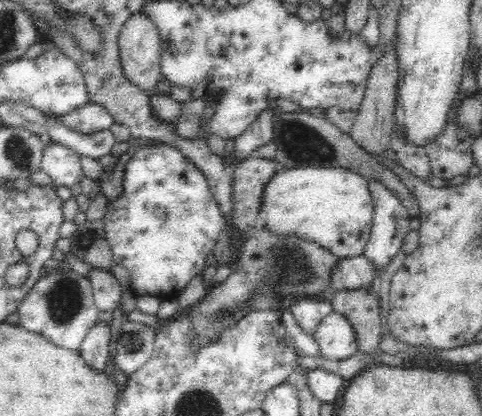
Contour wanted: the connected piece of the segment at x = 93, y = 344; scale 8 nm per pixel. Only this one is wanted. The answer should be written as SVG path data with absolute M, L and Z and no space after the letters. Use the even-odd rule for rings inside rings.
M95 323L85 335L78 350L89 367L103 371L109 359L109 342L111 340L111 327L108 323Z

